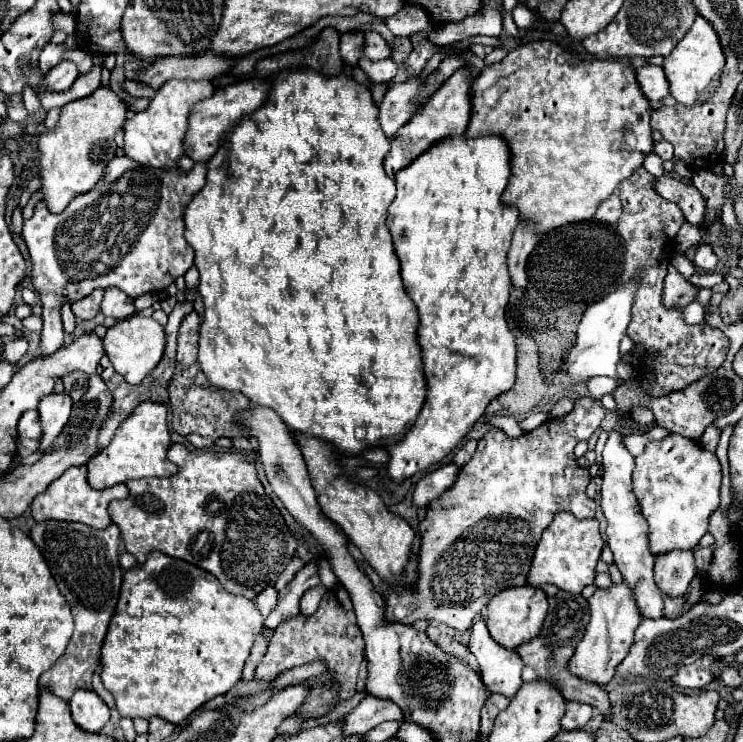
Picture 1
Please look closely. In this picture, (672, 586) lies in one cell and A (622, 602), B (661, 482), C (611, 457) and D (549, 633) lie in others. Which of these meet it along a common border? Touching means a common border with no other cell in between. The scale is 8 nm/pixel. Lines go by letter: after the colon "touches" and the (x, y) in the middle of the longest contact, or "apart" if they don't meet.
A: apart
B: touches (674, 550)
C: touches (654, 580)
D: apart

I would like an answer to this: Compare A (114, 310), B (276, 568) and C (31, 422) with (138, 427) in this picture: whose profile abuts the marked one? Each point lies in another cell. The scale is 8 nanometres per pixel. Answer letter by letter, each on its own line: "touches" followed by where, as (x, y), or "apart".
A: apart
B: touches (171, 461)
C: apart

